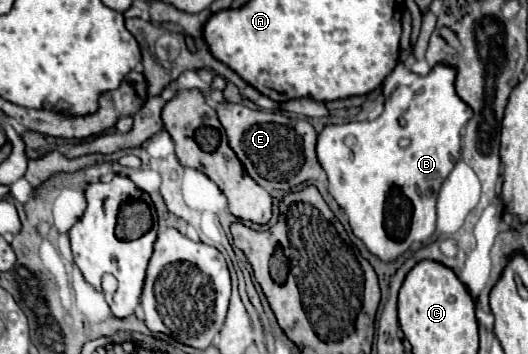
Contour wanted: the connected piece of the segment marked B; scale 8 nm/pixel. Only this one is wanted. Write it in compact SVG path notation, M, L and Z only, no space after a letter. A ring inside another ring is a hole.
M399 62L383 82L383 92L389 92L389 96L385 98L385 110L379 118L371 122L327 124L319 134L317 156L329 176L331 196L349 216L353 234L385 262L395 260L413 242L427 240L435 232L437 192L447 174L453 170L453 164L459 160L461 128L473 116L473 110L457 96L453 88L455 76L457 70L449 68L449 64L435 64L427 76L419 76ZM399 118L405 118L405 126L399 124ZM403 138L409 140L409 146L405 148L399 146L399 140Z

